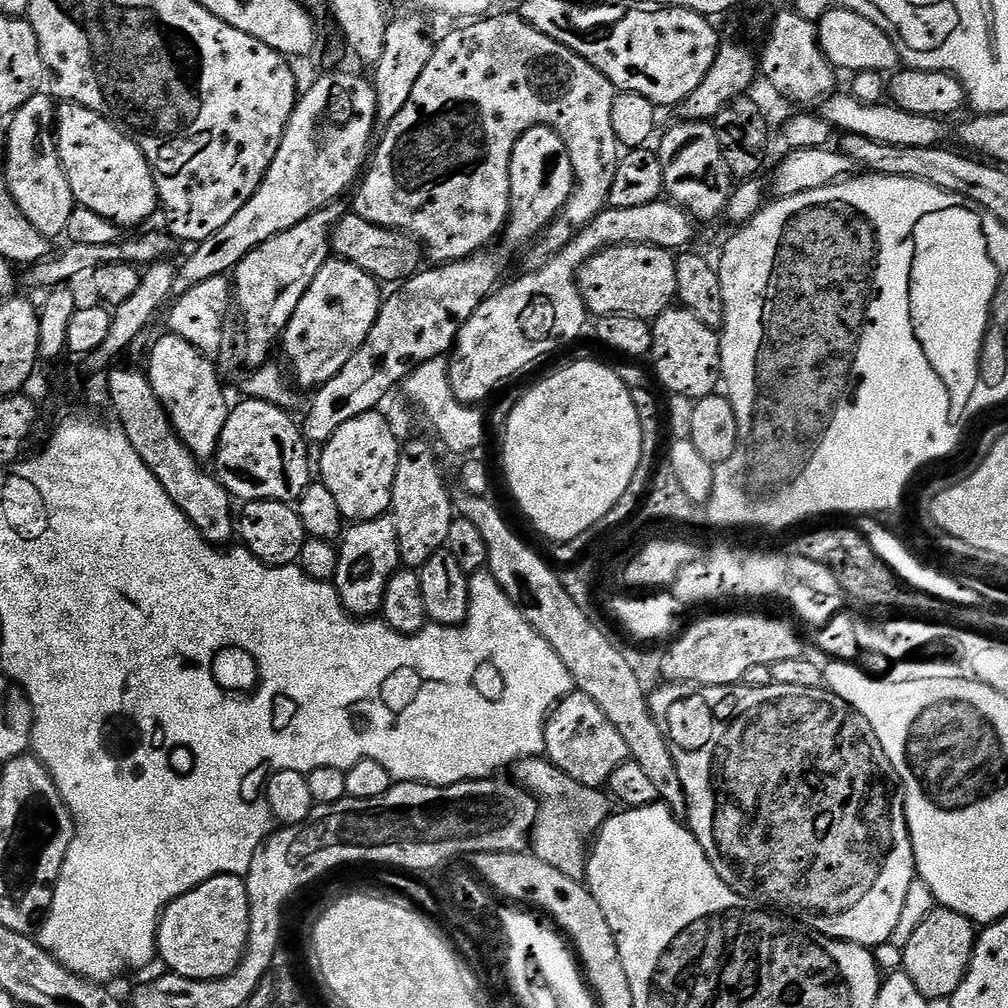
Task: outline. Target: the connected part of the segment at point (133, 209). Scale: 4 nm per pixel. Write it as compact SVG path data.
M61 103L56 122L56 145L77 205L89 208L119 226L140 224L157 215L160 195L148 159L127 132L81 104Z

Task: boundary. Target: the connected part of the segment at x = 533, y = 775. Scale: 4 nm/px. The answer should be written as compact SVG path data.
M543 755L528 756L524 760L516 761L514 771L515 783L531 792L540 804L538 818L534 822L530 837L532 855L554 866L554 870L562 870L566 878L583 881L588 871L590 845L614 812L609 793L599 788L582 786L582 782L574 782L574 778L570 778Z

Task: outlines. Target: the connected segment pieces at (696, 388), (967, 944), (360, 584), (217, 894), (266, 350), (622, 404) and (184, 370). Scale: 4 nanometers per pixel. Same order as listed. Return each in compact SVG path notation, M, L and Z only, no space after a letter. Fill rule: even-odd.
M683 306L667 308L656 317L652 324L651 360L657 378L669 388L669 393L691 396L693 401L698 401L721 387L719 335Z
M937 907L936 911L924 919L922 926L914 930L910 942L906 942L902 970L930 1002L936 1002L943 996L944 999L951 998L954 990L958 990L962 978L968 973L976 949L977 935L977 925L962 914L949 908Z
M385 514L373 520L353 523L343 533L338 547L338 574L334 583L336 593L344 603L344 610L357 618L375 617L383 609L386 586L390 578L402 568L396 519Z
M215 876L202 886L182 894L177 900L171 900L160 915L160 929L156 931L156 947L159 959L169 973L185 976L191 980L222 980L235 972L244 956L244 947L248 945L250 927L250 902L244 880L239 876Z
M343 203L327 204L310 218L298 222L290 230L262 242L234 269L234 308L244 319L244 341L240 344L240 356L255 370L269 363L272 347L281 343L286 326L302 302L302 294L310 290L310 282L322 270L332 252L332 231L336 223L346 215Z
M580 360L561 372L545 378L541 384L536 384L516 405L508 416L508 425L504 428L504 476L508 479L508 488L516 499L518 507L524 511L524 516L551 542L563 542L578 538L584 532L592 531L594 522L606 514L626 494L630 482L634 478L634 470L638 470L638 462L642 458L642 422L638 418L638 410L634 410L632 388L624 385L624 380L612 368L599 364L596 360Z
M164 334L153 346L146 365L148 381L150 386L154 386L154 394L158 394L158 402L162 402L182 442L201 462L215 457L230 411L228 396L220 385L220 376L208 360L211 359L190 346L186 338Z

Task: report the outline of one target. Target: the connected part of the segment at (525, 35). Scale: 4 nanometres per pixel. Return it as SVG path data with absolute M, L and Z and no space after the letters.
M489 14L475 22L456 26L453 32L448 32L444 37L439 37L436 40L434 54L430 58L430 63L426 65L426 70L422 70L422 75L419 76L418 83L414 85L413 92L410 93L410 102L406 102L406 106L402 106L402 110L398 110L398 118L394 118L394 122L390 122L388 127L383 129L381 136L384 137L381 140L379 137L374 148L374 155L370 160L370 167L363 173L362 179L355 189L355 192L357 191L355 215L366 218L366 222L370 222L374 226L392 228L395 232L407 232L408 235L420 241L427 259L429 256L432 259L429 261L436 264L449 264L452 260L473 256L476 252L487 249L491 245L488 243L495 236L499 237L503 233L504 226L508 222L508 203L510 202L510 158L518 138L522 138L522 134L526 130L541 126L552 128L560 135L562 142L566 142L566 150L570 154L577 186L571 199L568 200L567 206L567 211L572 212L571 231L573 233L581 232L599 212L609 207L610 186L614 186L614 174L618 174L622 149L618 138L614 138L614 121L610 119L610 110L614 106L614 98L618 91L616 87L597 68L590 66L590 62L586 62L586 58L582 58L578 54L574 54L574 50L554 42L554 38L550 38L546 34L538 34L538 30L534 30L534 26L530 26L520 15L496 15Z

